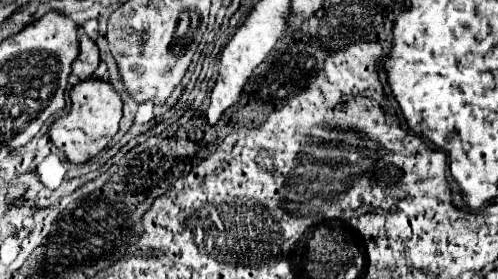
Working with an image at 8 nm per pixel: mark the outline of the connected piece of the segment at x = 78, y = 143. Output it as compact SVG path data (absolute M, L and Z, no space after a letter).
M86 79L80 85L72 87L70 101L72 101L70 111L54 119L50 127L50 141L56 149L60 149L66 155L70 163L80 165L96 157L118 133L118 123L122 117L122 101L110 83L100 79Z

